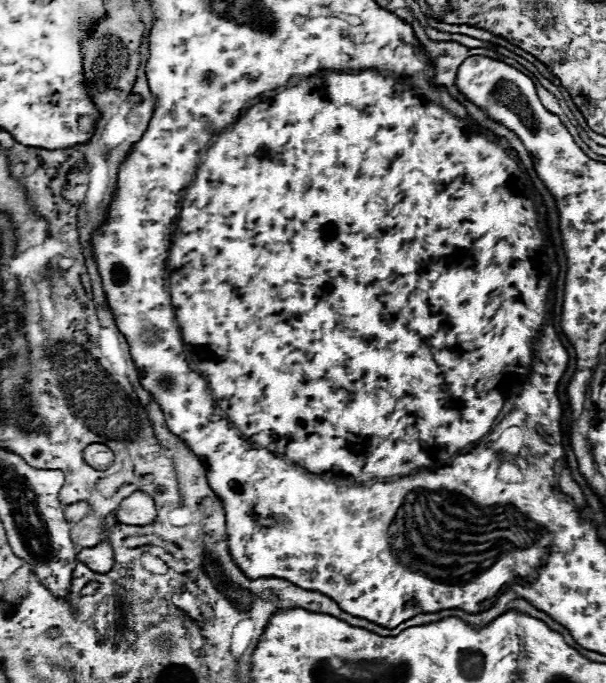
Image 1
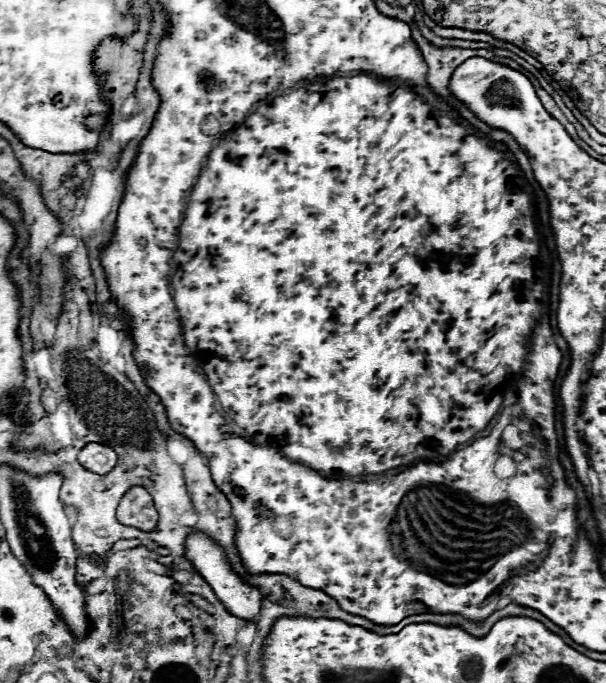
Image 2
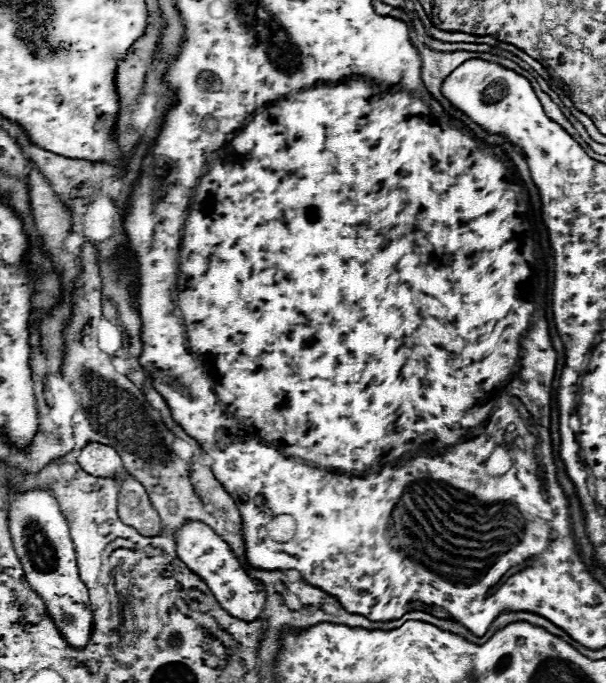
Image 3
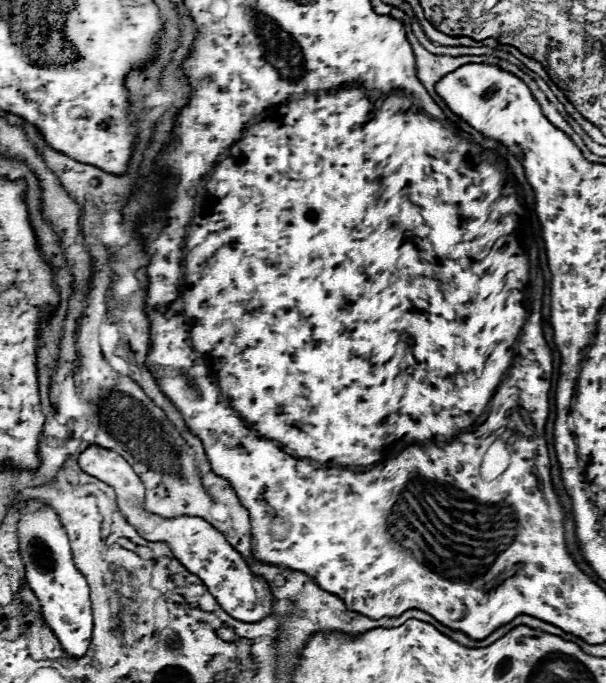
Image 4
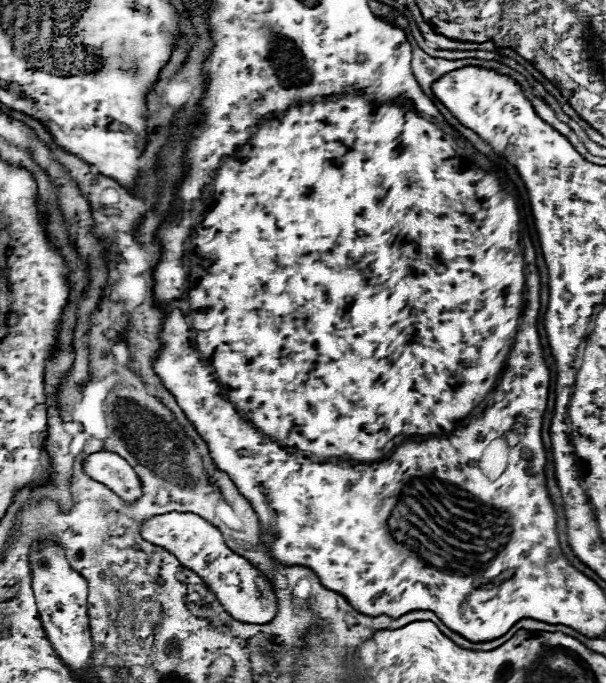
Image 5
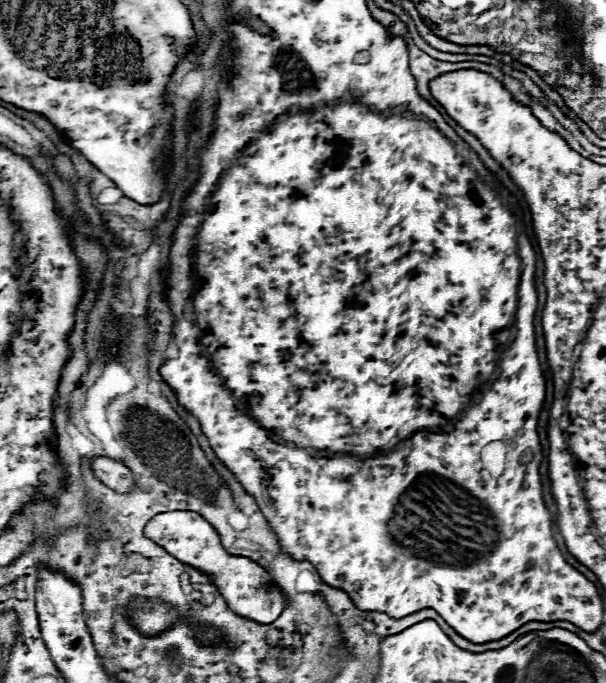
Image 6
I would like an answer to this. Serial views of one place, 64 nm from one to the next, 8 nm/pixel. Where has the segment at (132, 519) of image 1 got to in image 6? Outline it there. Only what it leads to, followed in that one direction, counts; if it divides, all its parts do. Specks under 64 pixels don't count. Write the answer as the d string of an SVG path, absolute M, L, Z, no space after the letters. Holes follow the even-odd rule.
M108 456L92 458L92 472L94 476L104 482L108 488L114 488L120 494L128 494L134 490L134 474L126 464ZM188 510L164 512L152 518L150 524L146 524L144 536L154 540L158 546L162 546L180 562L190 564L192 568L198 568L200 572L208 574L234 614L244 616L254 622L274 622L280 616L286 604L286 598L282 590L274 586L272 576L262 566L258 566L256 562L248 558L230 556L222 548L218 532L200 514L188 512Z

